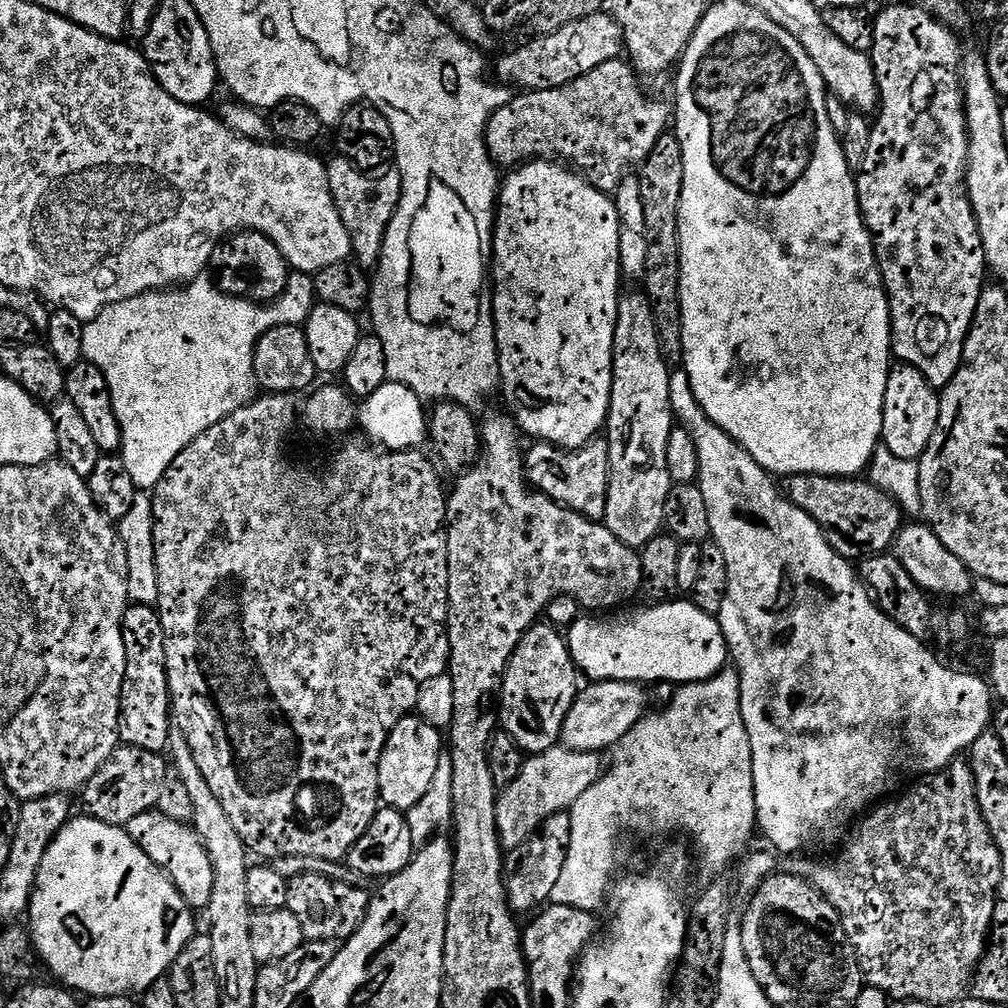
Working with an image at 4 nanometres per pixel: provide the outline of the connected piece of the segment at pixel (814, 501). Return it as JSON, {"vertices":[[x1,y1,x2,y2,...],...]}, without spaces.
{"vertices":[[798,474,783,477,778,487,790,503,820,524,828,544,840,556,865,558,887,553,900,533,900,505,867,479]]}

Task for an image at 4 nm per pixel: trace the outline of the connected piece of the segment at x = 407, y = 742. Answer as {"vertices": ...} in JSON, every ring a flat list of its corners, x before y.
{"vertices":[[403,718,398,721,392,732,388,734,388,740,377,762,379,803,402,813,414,809,428,793,428,787,438,775,439,768,436,767,440,764,440,740,442,744,442,732,439,732,432,722,409,719]]}

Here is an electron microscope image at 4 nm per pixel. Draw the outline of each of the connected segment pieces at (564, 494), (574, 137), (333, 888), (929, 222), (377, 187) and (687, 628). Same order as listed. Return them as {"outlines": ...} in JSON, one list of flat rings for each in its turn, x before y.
{"outlines":[[[596,438,580,448,567,450,543,442,536,442,531,446,533,448,529,452,525,451,522,456,527,483,541,495,549,496,554,503,570,506,573,512,591,513,592,503,595,500,597,503,608,489,607,443]],[[618,59,590,70,590,74,582,74,566,86,528,90,513,95,512,101,497,110,484,127,483,141,488,159,496,166,505,164,508,170,537,158,563,162,575,169,592,188,612,194,622,179,644,163,644,157,658,138,665,136,670,128,669,105,667,108,662,101,644,96,639,82,637,73,623,59]],[[302,875,289,881,287,909,291,914,296,908,300,912,293,915,299,927,301,937,309,943,343,941,355,932,363,920,364,913,370,902,367,893,358,891,353,885,338,884,320,875]],[[896,4,888,8,872,25,871,58,874,74,880,91,878,111,871,125,869,146,866,156,855,173,856,193,860,203,860,212,864,215,864,226,872,236,872,246,876,251,876,263,880,266,880,276,884,279,884,292,888,295,888,310,892,319,892,355,900,364,908,364,918,370,934,390,942,390,954,378,960,368,960,359,964,357,964,343,972,325,972,319,978,306,980,292,986,287,986,261,984,247,978,230,976,215,968,197,968,115,964,112,964,90,962,76,958,69,962,64,960,40,955,31,941,24,936,17,923,8,909,4]],[[338,156,330,162,327,161,324,181,332,204,349,234,353,251,362,256,370,256,373,252,375,255,378,237,385,231,386,222,392,219,392,213,396,211,400,188,394,180,367,180,363,175,367,176,363,171,357,170,347,157]],[[691,599,652,604,633,612,624,611,584,614,566,631,566,645,572,663,583,675,585,672,589,676,589,681,627,680,648,685,655,680,665,680,671,686,683,686,698,684,725,671,730,653,720,621]]]}

